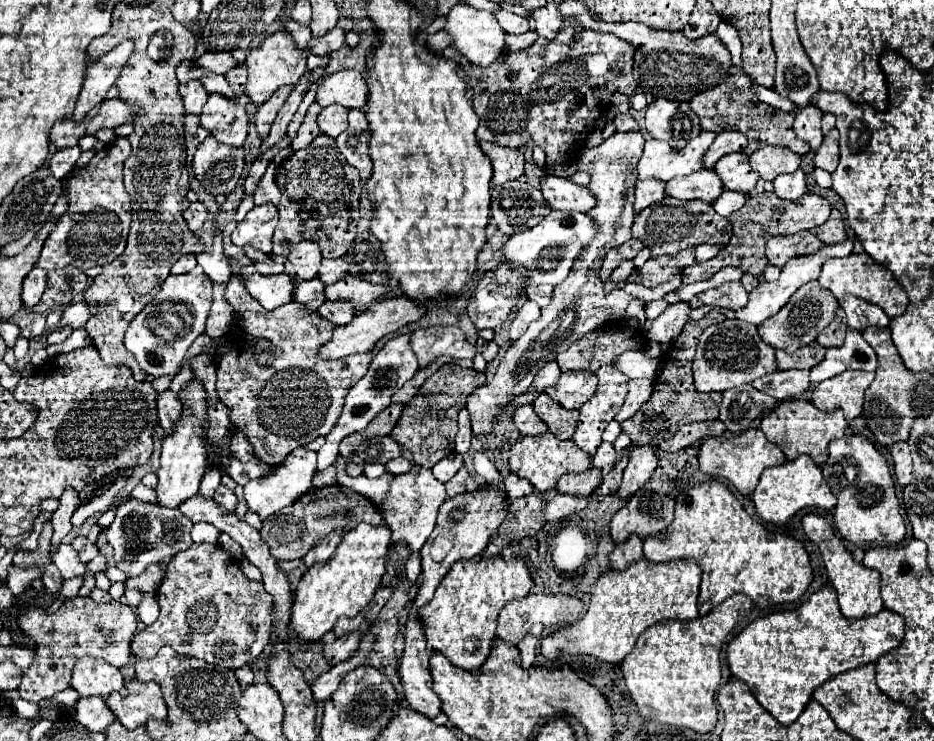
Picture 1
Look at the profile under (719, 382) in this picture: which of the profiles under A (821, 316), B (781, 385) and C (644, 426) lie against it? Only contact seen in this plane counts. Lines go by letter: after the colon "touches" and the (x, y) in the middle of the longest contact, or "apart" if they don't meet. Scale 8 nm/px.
A: touches (765, 341)
B: touches (764, 375)
C: touches (694, 356)

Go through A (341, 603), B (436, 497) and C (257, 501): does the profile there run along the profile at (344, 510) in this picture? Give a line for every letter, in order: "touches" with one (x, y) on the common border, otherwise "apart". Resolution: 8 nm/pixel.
A: touches (365, 522)
B: touches (382, 516)
C: touches (287, 505)

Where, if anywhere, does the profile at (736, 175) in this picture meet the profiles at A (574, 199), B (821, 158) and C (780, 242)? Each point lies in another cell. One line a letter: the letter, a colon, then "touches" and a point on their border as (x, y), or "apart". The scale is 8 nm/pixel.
A: apart
B: apart
C: apart

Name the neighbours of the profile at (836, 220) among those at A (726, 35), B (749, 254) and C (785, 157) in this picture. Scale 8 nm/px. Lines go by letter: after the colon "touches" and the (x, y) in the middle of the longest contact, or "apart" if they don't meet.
A: apart
B: touches (824, 222)
C: apart

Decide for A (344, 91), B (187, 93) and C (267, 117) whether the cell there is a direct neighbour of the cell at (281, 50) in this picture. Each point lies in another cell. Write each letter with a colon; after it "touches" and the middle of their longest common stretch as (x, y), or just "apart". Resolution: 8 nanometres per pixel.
A: apart
B: apart
C: touches (274, 92)

